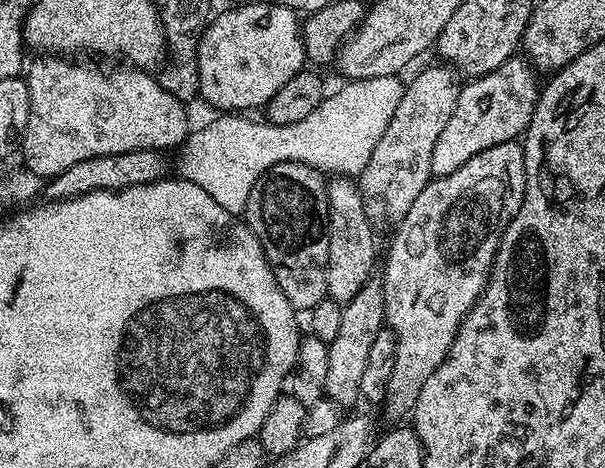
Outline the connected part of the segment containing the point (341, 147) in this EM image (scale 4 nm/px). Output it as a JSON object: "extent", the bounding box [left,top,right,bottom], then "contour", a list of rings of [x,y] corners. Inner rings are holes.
{"extent":[177,76,404,215],"contour":[[[376,76],[375,78],[356,78],[345,83],[338,91],[323,98],[321,104],[309,116],[304,116],[296,124],[287,126],[263,125],[261,121],[253,122],[253,117],[239,116],[234,112],[226,112],[221,116],[214,116],[203,130],[191,129],[186,141],[180,147],[182,155],[178,158],[177,173],[186,181],[204,188],[220,208],[230,214],[241,215],[248,204],[248,196],[260,180],[260,176],[268,168],[278,162],[303,162],[314,169],[336,176],[357,176],[364,172],[368,160],[372,160],[372,152],[376,144],[380,144],[380,136],[384,136],[384,128],[388,128],[388,120],[396,112],[396,104],[400,104],[400,96],[404,89],[404,82],[398,76]]]}

